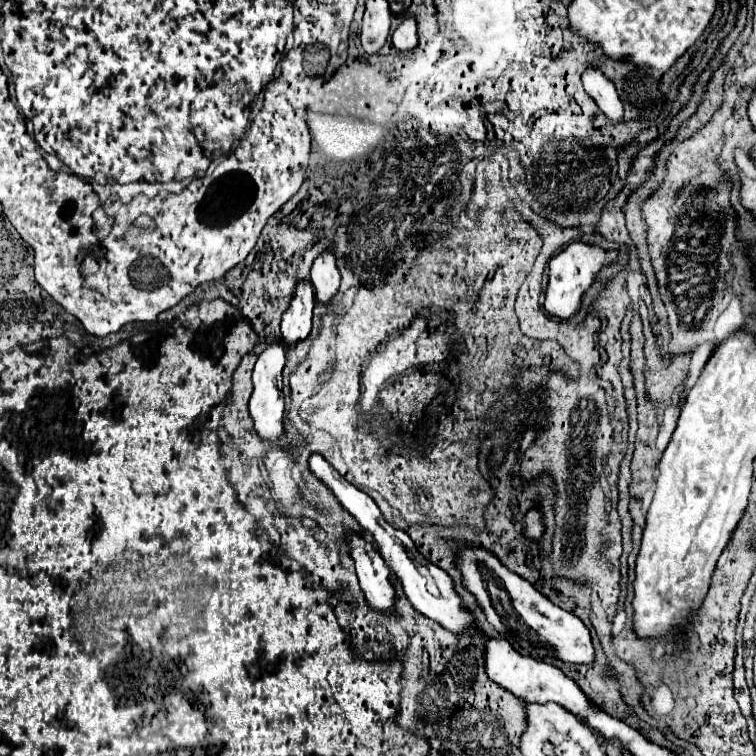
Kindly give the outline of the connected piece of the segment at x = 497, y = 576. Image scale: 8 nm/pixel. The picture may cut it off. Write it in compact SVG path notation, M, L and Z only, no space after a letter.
M462 549L458 569L464 577L466 589L478 599L490 625L516 647L532 653L536 659L558 657L564 663L590 663L594 661L594 647L588 627L572 613L556 607L526 579L508 571L492 553L484 549Z

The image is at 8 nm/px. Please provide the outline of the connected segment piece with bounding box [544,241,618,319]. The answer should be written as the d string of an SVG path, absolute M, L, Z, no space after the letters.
M570 243L566 245L552 261L550 261L550 275L548 275L548 291L546 291L546 301L544 309L560 319L570 319L578 309L580 309L580 299L584 291L592 285L594 275L604 267L604 263L610 263L618 257L616 251L604 251L602 247L596 245L586 245L586 243Z

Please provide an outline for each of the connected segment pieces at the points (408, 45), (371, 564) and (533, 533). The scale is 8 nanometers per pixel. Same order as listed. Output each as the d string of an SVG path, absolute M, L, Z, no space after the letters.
M408 15L392 33L392 41L394 47L404 51L404 49L412 49L418 45L418 37L416 37L416 19L412 15Z
M350 533L346 541L352 547L350 555L354 559L356 575L366 595L366 603L382 615L394 615L396 589L390 583L390 571L382 555L356 533Z
M530 509L530 511L526 513L524 525L526 525L526 535L528 535L530 539L540 539L540 535L542 535L542 531L544 531L540 519L542 519L542 515L540 515L538 509Z

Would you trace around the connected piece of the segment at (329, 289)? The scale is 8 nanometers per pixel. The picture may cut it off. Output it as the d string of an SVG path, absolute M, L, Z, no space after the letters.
M332 249L320 253L310 269L310 279L316 289L316 301L328 303L340 285L340 271L336 267L336 255Z

